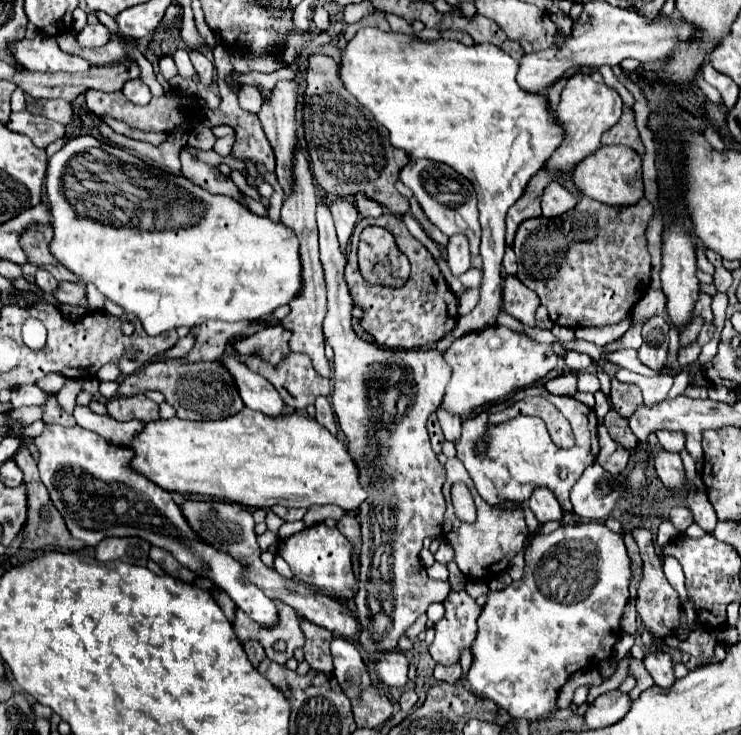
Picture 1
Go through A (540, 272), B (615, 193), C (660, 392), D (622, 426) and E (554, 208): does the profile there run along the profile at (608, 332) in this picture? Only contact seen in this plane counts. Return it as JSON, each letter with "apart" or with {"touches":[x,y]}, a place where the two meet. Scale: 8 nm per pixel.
{"A":{"touches":[603,325]},"B":"apart","C":"apart","D":"apart","E":"apart"}

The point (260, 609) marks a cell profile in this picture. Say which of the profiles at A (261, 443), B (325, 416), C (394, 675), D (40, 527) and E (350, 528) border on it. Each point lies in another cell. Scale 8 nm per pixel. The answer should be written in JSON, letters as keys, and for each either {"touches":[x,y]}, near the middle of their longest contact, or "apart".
{"A":{"touches":[143,473]},"B":"apart","C":"apart","D":{"touches":[56,507]},"E":"apart"}

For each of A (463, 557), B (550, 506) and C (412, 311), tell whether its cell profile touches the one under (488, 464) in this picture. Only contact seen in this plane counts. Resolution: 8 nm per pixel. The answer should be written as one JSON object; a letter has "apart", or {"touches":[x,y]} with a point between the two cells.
{"A":{"touches":[474,485]},"B":{"touches":[552,493]},"C":"apart"}

